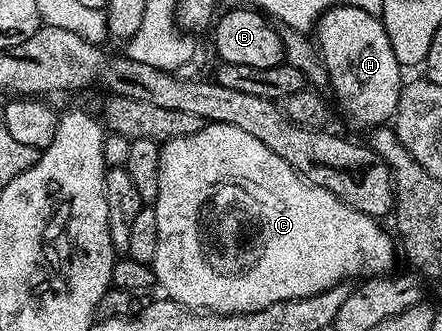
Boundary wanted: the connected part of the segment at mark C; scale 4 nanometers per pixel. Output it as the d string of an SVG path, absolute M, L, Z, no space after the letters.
M209 122L197 132L189 136L177 136L162 143L159 148L159 175L157 176L157 196L153 203L157 216L157 252L153 269L158 289L163 289L168 299L179 302L182 306L190 306L192 310L210 310L213 314L244 314L257 312L261 308L269 308L269 304L288 302L298 298L312 298L332 287L346 283L346 278L358 279L360 276L383 276L392 269L395 262L397 246L389 235L383 231L383 222L371 214L361 212L349 204L345 204L333 192L313 184L303 175L297 173L284 158L277 156L273 148L269 148L257 136L249 136L237 128L237 124Z

